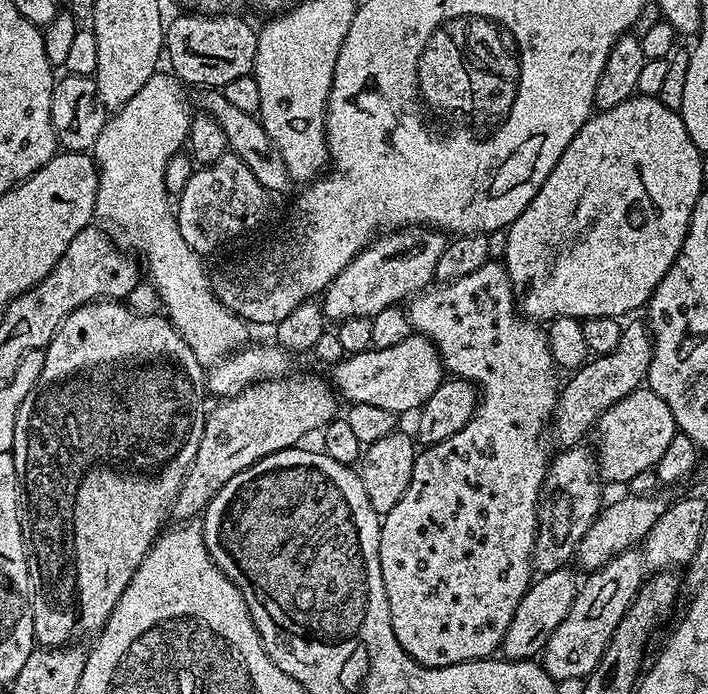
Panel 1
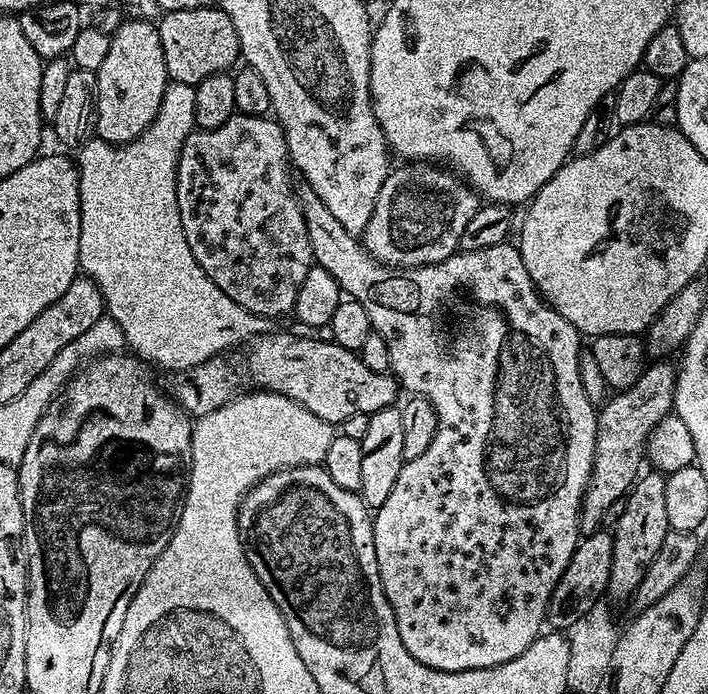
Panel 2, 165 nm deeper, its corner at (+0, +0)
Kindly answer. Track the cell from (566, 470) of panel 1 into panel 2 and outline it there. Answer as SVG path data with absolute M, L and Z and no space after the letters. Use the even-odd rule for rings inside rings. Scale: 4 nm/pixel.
M660 358L649 363L638 382L634 382L634 386L619 389L599 409L592 473L580 507L581 533L597 531L603 523L603 515L606 514L609 505L627 497L632 485L641 475L640 463L645 463L646 445L650 434L654 426L658 426L658 422L662 422L662 418L666 418L673 411L676 370L677 365L668 358Z

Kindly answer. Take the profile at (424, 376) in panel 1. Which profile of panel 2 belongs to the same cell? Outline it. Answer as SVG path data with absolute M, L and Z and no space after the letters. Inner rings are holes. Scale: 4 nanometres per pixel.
M269 330L253 336L240 351L232 354L237 356L213 356L211 360L187 368L185 372L175 373L171 377L170 392L176 403L185 412L199 418L233 399L234 393L240 390L235 388L252 384L248 386L288 396L310 410L310 414L333 426L343 425L344 420L355 412L371 414L383 408L391 408L397 403L398 381L395 376L388 372L370 370L360 361L357 353L334 343L320 342L311 335L295 336L292 332Z

